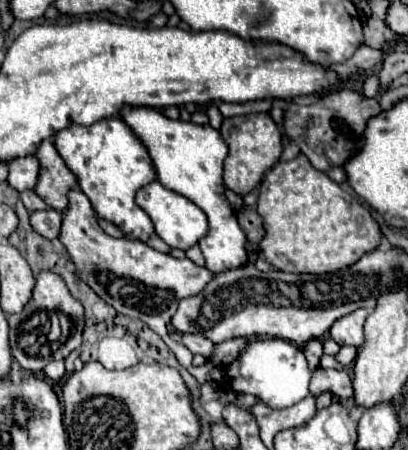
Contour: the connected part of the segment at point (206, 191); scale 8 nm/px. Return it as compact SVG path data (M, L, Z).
M142 106L142 110L122 110L120 118L146 146L156 170L156 180L168 190L174 190L192 200L206 214L208 232L198 242L206 258L206 268L222 272L244 266L248 260L244 250L246 234L238 226L238 220L224 198L226 188L222 182L222 162L228 154L228 146L222 140L220 132L214 130L210 124L200 126L194 122L166 118L160 110L146 110L146 106Z

